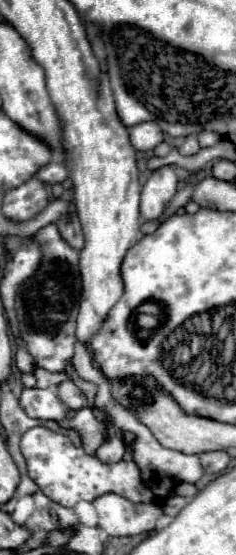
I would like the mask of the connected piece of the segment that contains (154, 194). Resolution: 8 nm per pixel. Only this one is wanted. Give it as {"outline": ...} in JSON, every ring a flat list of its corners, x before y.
{"outline":[[161,167,151,173,141,189,141,217,157,219,171,197,177,193,177,175,171,167]]}

